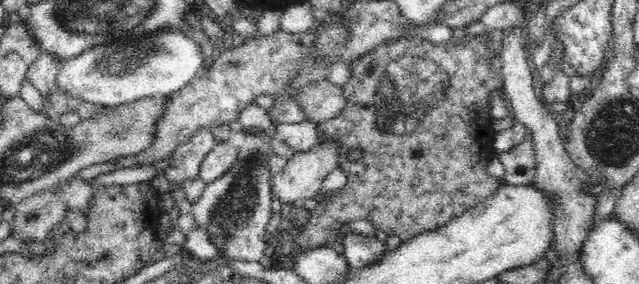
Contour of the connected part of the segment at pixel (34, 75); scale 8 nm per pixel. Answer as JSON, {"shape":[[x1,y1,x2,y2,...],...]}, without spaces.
{"shape":[[42,52,30,65,26,78,40,91,42,97,47,97,56,84,56,75,62,61,50,52]]}

